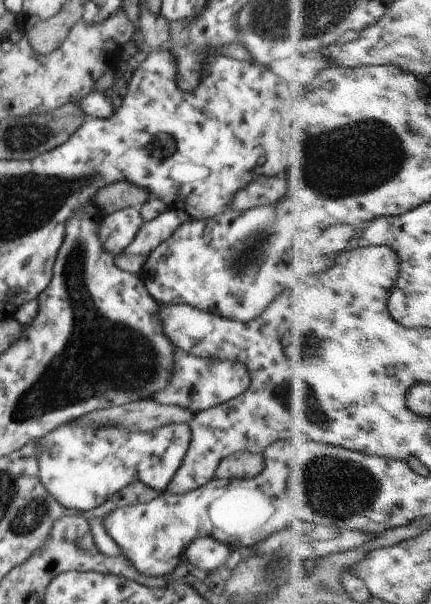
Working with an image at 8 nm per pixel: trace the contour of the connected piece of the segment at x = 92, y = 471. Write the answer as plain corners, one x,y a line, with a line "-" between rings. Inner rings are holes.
74,420
64,426
59,426
57,430
38,441
41,482
60,505
80,513
80,511
91,510
102,505
114,493
135,481
141,481
149,488
158,490
160,494
164,493
170,480
182,465
182,460
190,447
191,429
188,423
179,423
162,426
148,432
130,432
112,425
107,428
80,426

